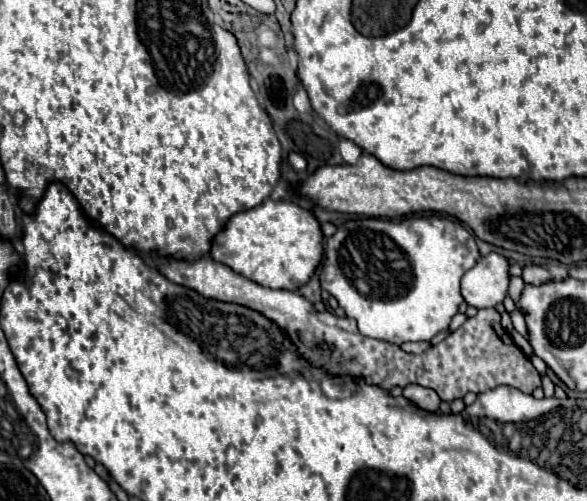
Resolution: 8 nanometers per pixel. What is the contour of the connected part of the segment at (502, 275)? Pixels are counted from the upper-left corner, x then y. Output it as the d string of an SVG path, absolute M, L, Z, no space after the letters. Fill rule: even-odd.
M488 253L462 277L462 297L476 309L496 307L508 295L510 265L498 253Z

